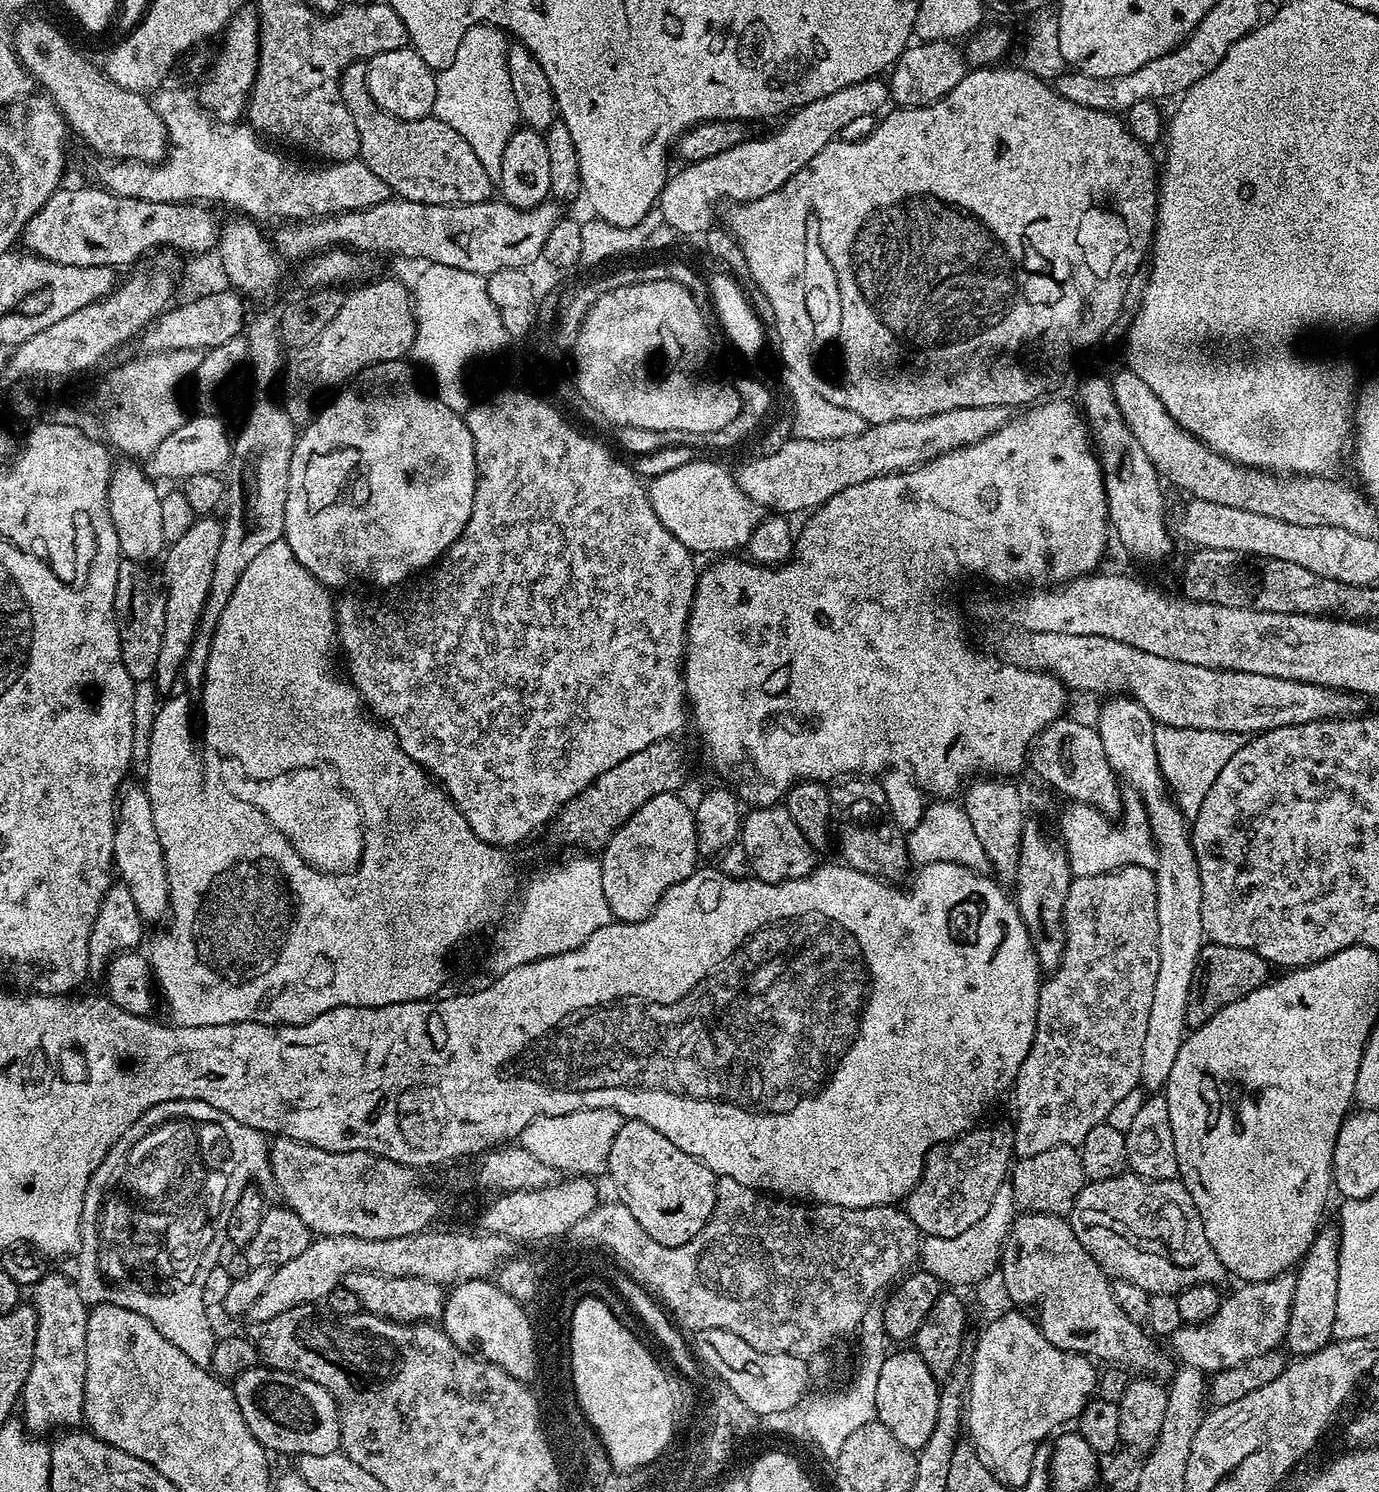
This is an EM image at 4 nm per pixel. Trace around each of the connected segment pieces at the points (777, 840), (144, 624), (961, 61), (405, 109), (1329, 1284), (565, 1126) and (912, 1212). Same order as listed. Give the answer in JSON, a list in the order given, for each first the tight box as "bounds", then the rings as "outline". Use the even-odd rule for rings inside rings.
[{"bounds":[738,806,818,884],"outline":[[[782,806],[771,808],[753,807],[742,816],[738,845],[746,850],[751,875],[762,882],[777,884],[783,880],[797,880],[808,876],[818,866],[817,849],[810,846],[808,839],[794,826],[794,818]]]},{"bounds":[116,559,166,682],"outline":[[[121,559],[118,570],[118,586],[116,587],[116,619],[120,630],[120,661],[126,666],[126,674],[135,682],[137,680],[152,680],[158,666],[158,650],[162,646],[162,630],[166,616],[166,598],[164,586],[148,573],[145,565],[134,560]]]},{"bounds":[886,42,966,108],"outline":[[[920,42],[915,46],[904,49],[890,69],[892,77],[886,80],[891,103],[898,108],[921,108],[944,99],[958,82],[962,82],[966,71],[965,53],[951,43]]]},{"bounds":[366,46,436,120],"outline":[[[409,46],[379,52],[377,56],[368,57],[366,63],[366,86],[370,90],[370,98],[374,98],[374,102],[386,110],[386,114],[403,120],[426,120],[432,116],[436,72],[416,53],[415,48]]]},{"bounds":[1284,1227,1340,1358],"outline":[[[1321,1227],[1304,1252],[1295,1269],[1296,1285],[1290,1306],[1290,1318],[1284,1334],[1284,1344],[1292,1356],[1299,1358],[1314,1354],[1334,1339],[1334,1314],[1338,1300],[1338,1258],[1340,1233],[1335,1227]],[[1289,1348],[1289,1349],[1288,1349]]]},{"bounds":[518,1108,622,1178],"outline":[[[583,1108],[565,1116],[540,1116],[522,1130],[518,1144],[557,1173],[592,1178],[595,1172],[603,1173],[607,1169],[610,1146],[614,1146],[614,1136],[621,1123],[622,1117],[609,1108]]]},{"bounds":[906,1127,1014,1238],"outline":[[[973,1127],[943,1147],[937,1146],[924,1162],[924,1172],[906,1198],[908,1217],[925,1237],[954,1238],[980,1218],[986,1218],[998,1186],[1006,1183],[1014,1160],[1009,1129]]]}]

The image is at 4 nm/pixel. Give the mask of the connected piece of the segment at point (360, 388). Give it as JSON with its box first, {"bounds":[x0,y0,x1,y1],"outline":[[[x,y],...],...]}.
{"bounds":[282,360,476,590],"outline":[[[391,360],[367,368],[333,404],[321,412],[319,409],[296,437],[288,471],[282,539],[294,552],[294,558],[329,590],[344,588],[355,580],[369,580],[388,588],[402,583],[407,576],[415,577],[433,567],[470,522],[476,459],[467,419],[423,396],[406,365],[404,360]]]}

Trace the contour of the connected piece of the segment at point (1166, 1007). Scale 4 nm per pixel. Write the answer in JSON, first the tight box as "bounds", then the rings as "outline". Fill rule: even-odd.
{"bounds":[1096,694,1206,1092],"outline":[[[1120,694],[1109,697],[1099,714],[1096,729],[1102,738],[1102,748],[1106,753],[1112,771],[1120,782],[1142,800],[1143,813],[1148,821],[1148,829],[1156,850],[1155,874],[1155,910],[1158,913],[1158,975],[1154,982],[1153,1005],[1150,1006],[1149,1025],[1146,1028],[1145,1041],[1142,1042],[1142,1061],[1139,1070],[1141,1087],[1148,1092],[1158,1092],[1168,1082],[1170,1069],[1174,1066],[1178,1050],[1186,1035],[1186,1004],[1192,972],[1197,958],[1206,940],[1201,922],[1201,874],[1197,858],[1193,852],[1191,833],[1182,811],[1170,797],[1170,789],[1165,782],[1161,767],[1158,766],[1157,747],[1154,746],[1155,720],[1147,714],[1144,707],[1131,697]]]}

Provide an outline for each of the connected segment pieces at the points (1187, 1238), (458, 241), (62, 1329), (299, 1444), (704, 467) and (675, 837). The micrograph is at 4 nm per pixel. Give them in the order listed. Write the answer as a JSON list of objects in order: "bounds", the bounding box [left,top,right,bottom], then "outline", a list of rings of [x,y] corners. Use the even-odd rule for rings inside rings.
[{"bounds":[1074,1174,1214,1252],"outline":[[[1121,1174],[1105,1180],[1094,1180],[1085,1183],[1084,1188],[1074,1198],[1074,1204],[1084,1210],[1104,1210],[1112,1218],[1122,1220],[1142,1240],[1142,1234],[1150,1234],[1144,1238],[1154,1238],[1160,1242],[1164,1252],[1214,1252],[1210,1246],[1210,1238],[1206,1238],[1206,1230],[1202,1226],[1202,1218],[1194,1206],[1194,1198],[1186,1190],[1179,1178],[1174,1180],[1144,1180],[1140,1176]]]},{"bounds":[274,198,562,277],"outline":[[[389,198],[381,204],[372,204],[358,212],[338,212],[334,216],[322,216],[315,220],[303,222],[284,222],[274,235],[274,247],[285,261],[303,262],[309,256],[324,252],[333,246],[343,246],[365,254],[389,252],[392,256],[405,256],[408,260],[424,260],[428,264],[454,266],[470,274],[487,277],[498,270],[507,268],[527,269],[528,264],[538,261],[544,255],[546,238],[550,230],[562,218],[561,205],[556,202],[545,202],[533,208],[515,208],[502,198],[489,198],[473,204],[427,204],[413,200]]]},{"bounds":[22,1270,90,1434],"outline":[[[56,1270],[43,1276],[31,1292],[30,1303],[38,1314],[38,1338],[34,1342],[34,1358],[22,1393],[24,1426],[32,1434],[72,1430],[84,1418],[86,1322],[90,1310],[79,1294],[75,1279]]]},{"bounds":[232,1366,340,1457],"outline":[[[257,1366],[236,1377],[232,1393],[236,1396],[238,1408],[242,1410],[242,1418],[246,1418],[246,1426],[250,1426],[250,1434],[254,1434],[254,1438],[258,1438],[260,1445],[267,1448],[269,1453],[285,1452],[292,1457],[297,1454],[331,1456],[340,1448],[340,1409],[336,1406],[336,1399],[322,1386],[299,1376],[291,1376],[289,1372]]]},{"bounds":[646,460,762,554],"outline":[[[692,460],[689,464],[668,468],[658,473],[652,481],[647,481],[646,491],[658,522],[662,522],[662,526],[666,526],[666,530],[670,530],[670,534],[674,534],[674,538],[678,538],[678,542],[682,542],[682,546],[686,546],[693,554],[732,554],[735,548],[743,549],[762,519],[761,509],[749,496],[742,494],[735,475],[712,460]]]},{"bounds":[599,792,698,924],"outline":[[[663,792],[650,802],[646,802],[622,827],[608,840],[607,846],[599,853],[602,870],[602,891],[606,894],[606,902],[610,902],[610,910],[617,921],[629,924],[644,920],[654,910],[654,906],[662,898],[670,886],[690,878],[698,867],[696,850],[696,823],[694,808],[683,800],[683,795],[674,792]]]}]

